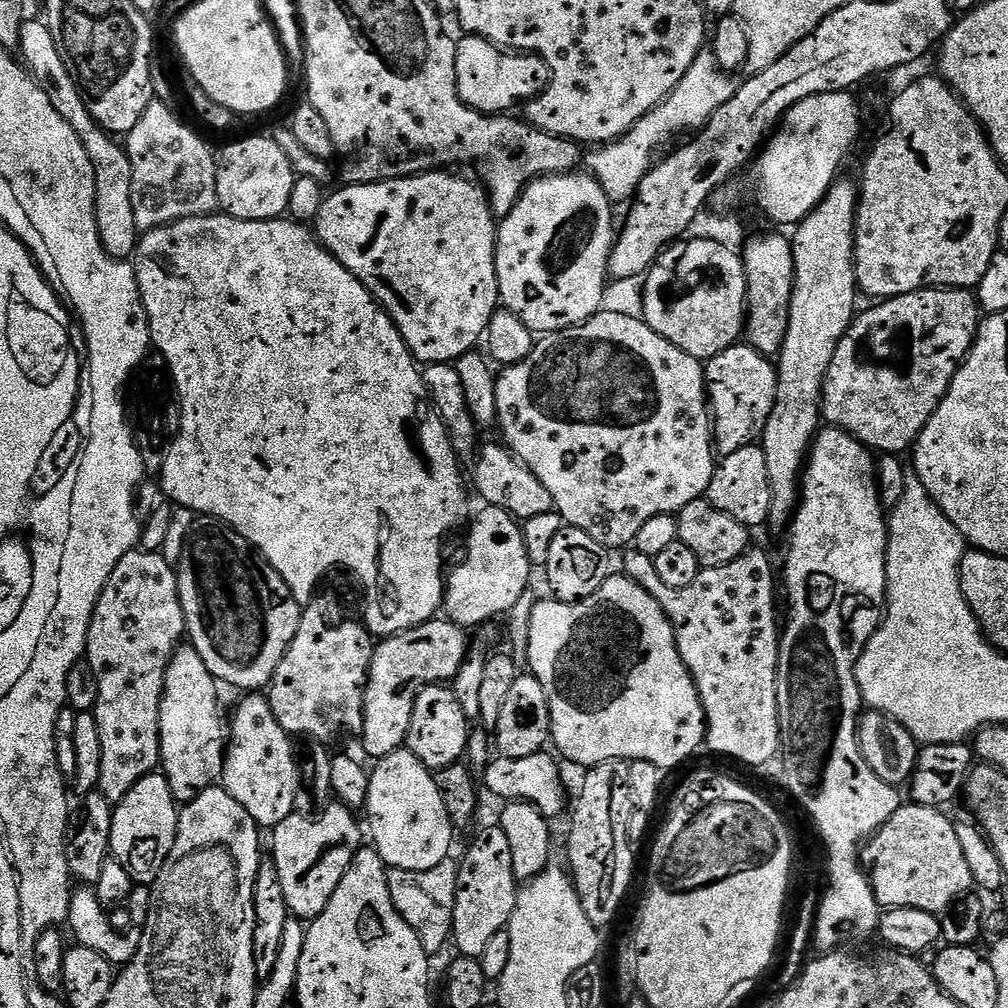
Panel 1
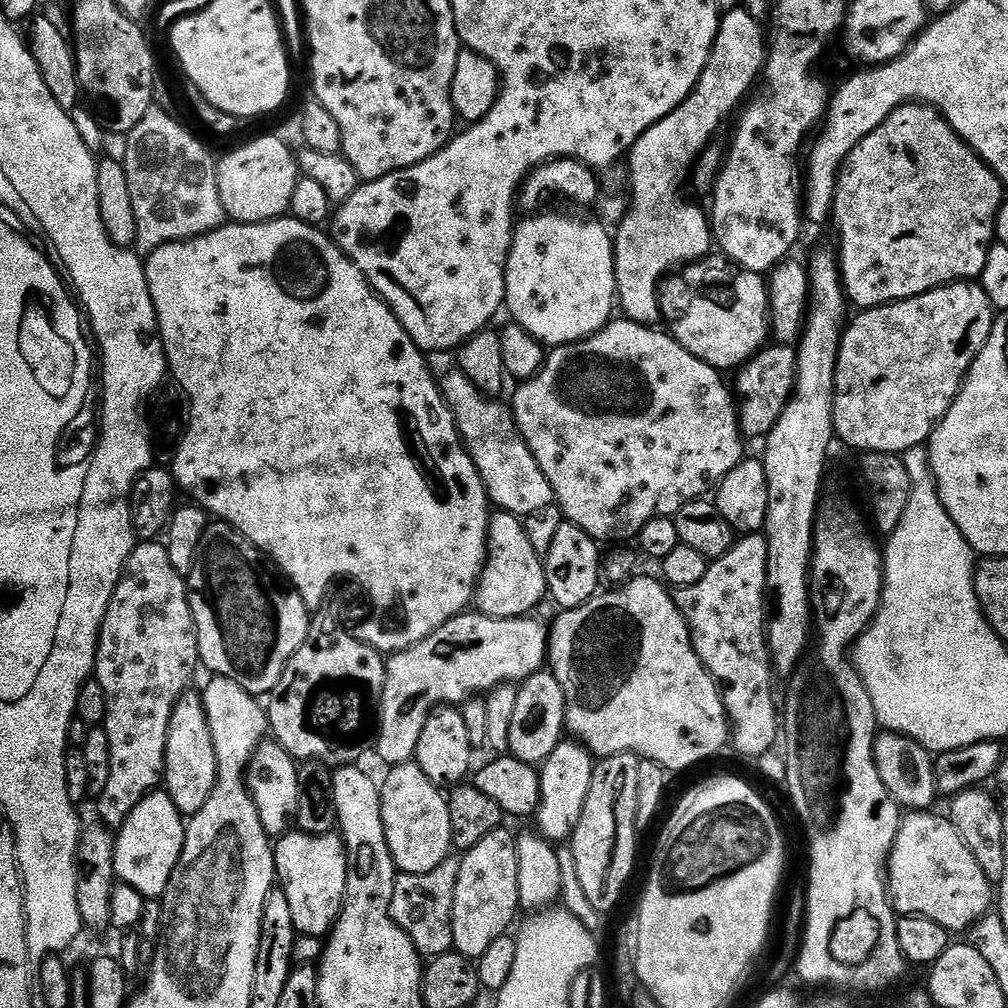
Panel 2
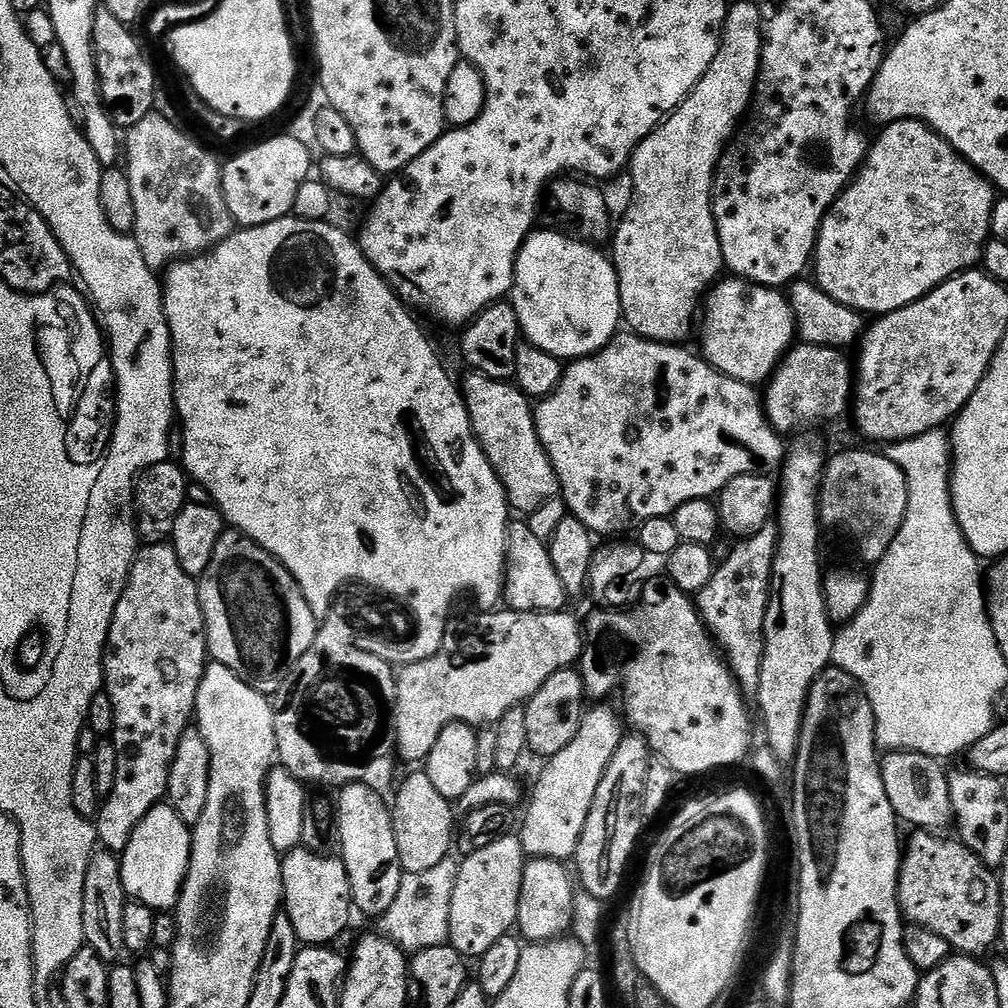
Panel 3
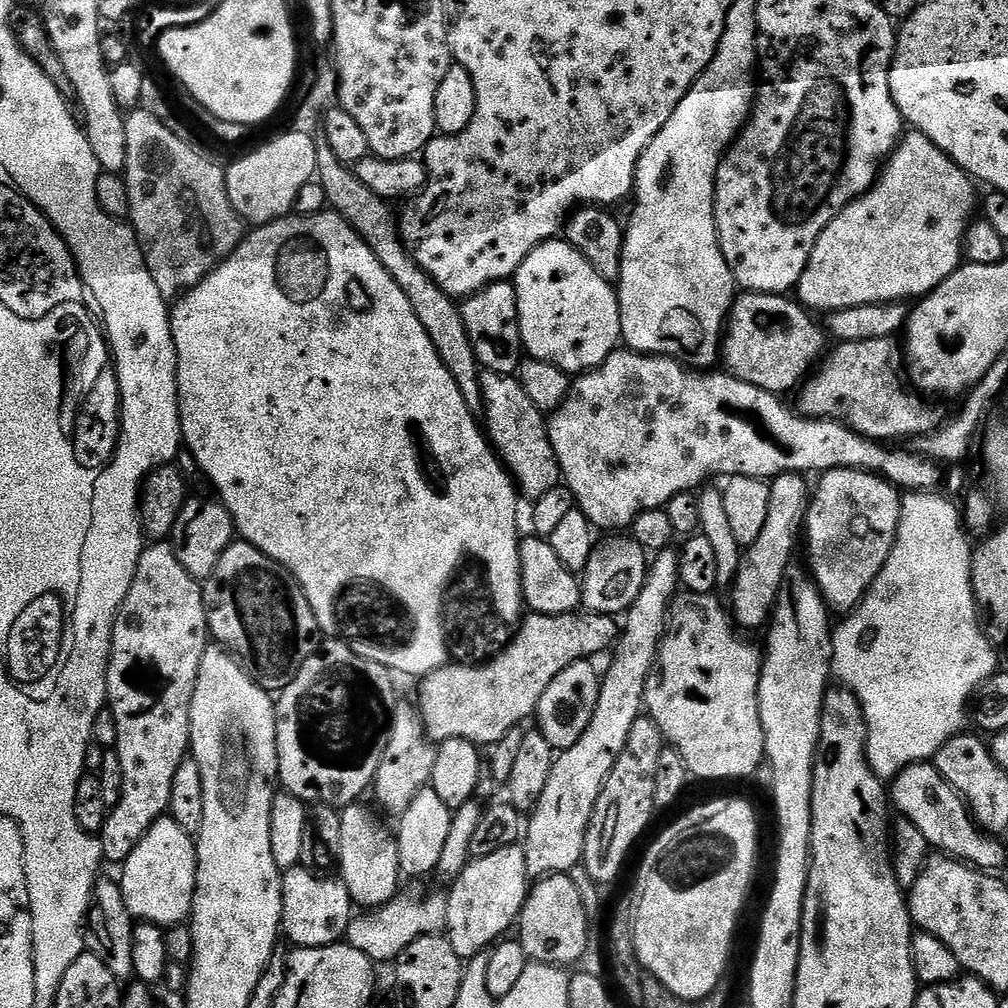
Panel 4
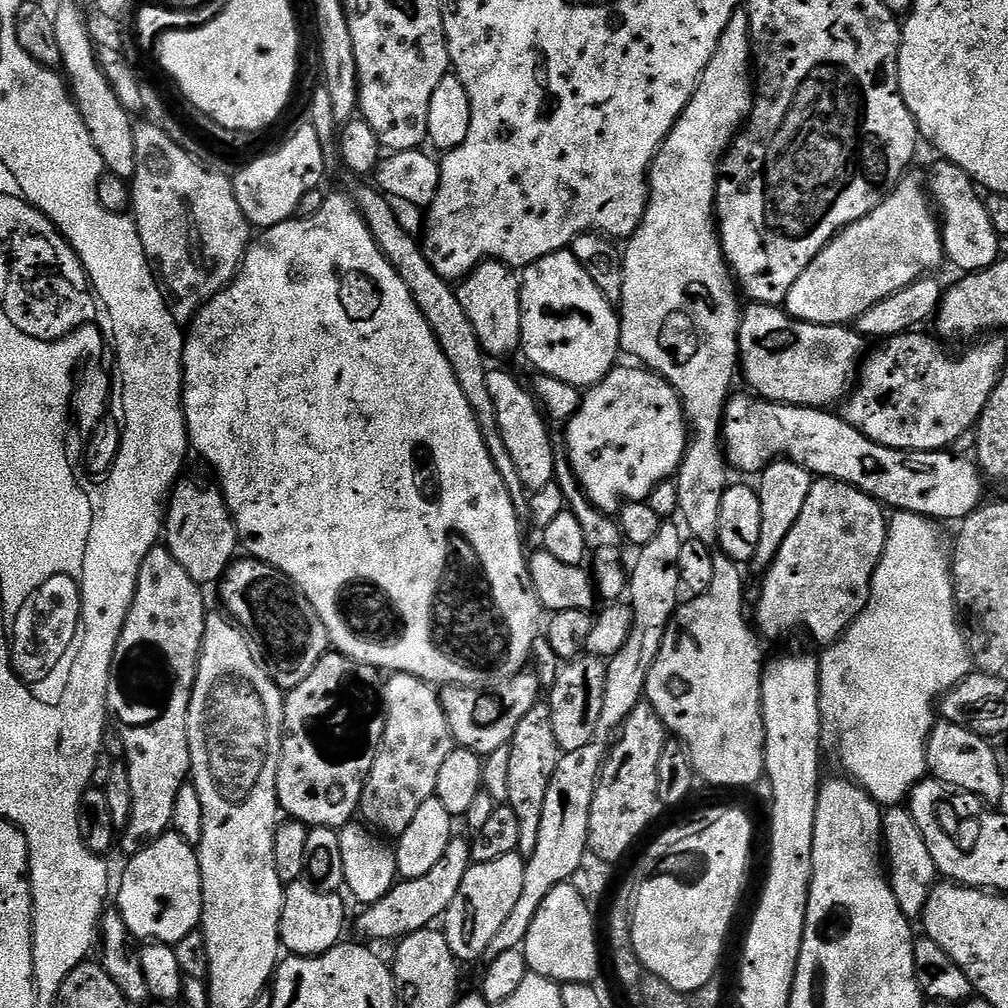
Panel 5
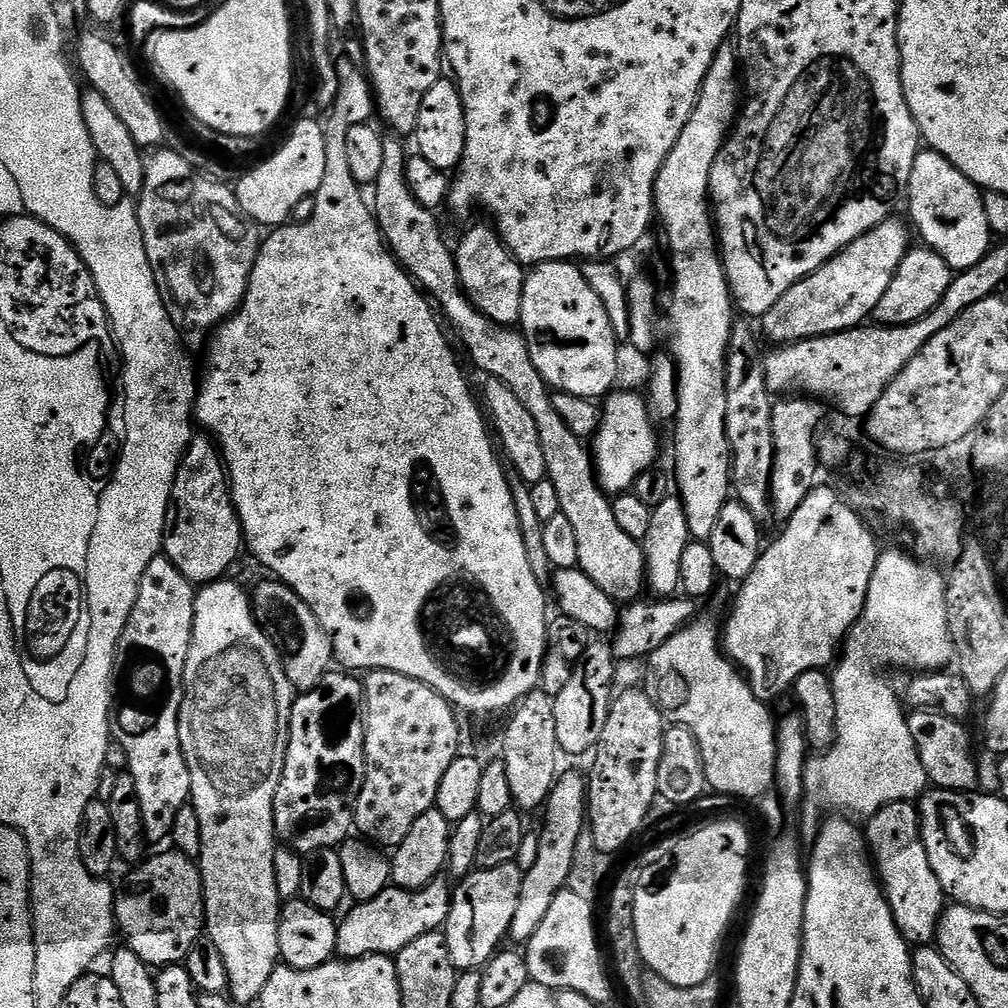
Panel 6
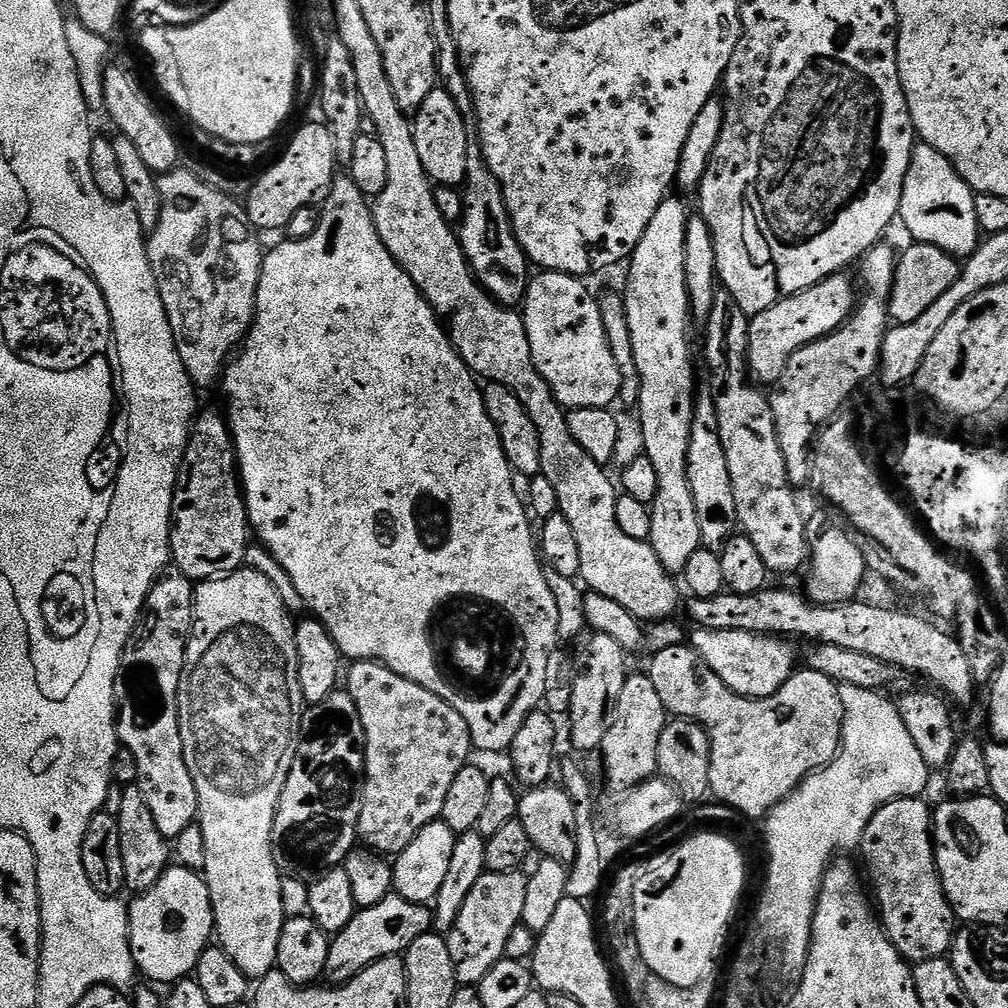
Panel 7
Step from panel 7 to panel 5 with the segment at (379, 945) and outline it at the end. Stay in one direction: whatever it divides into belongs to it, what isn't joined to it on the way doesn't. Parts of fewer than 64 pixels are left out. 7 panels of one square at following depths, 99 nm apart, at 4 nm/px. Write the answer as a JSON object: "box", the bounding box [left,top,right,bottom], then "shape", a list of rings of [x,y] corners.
{"box":[356,834,472,941],"shape":[[[460,834],[453,835],[446,846],[446,854],[438,858],[438,862],[430,869],[430,874],[422,874],[422,878],[413,880],[401,879],[392,885],[392,889],[378,902],[367,905],[364,913],[356,920],[356,928],[368,940],[399,941],[412,932],[435,925],[448,911],[450,902],[454,902],[454,894],[458,894],[458,886],[462,886],[462,878],[466,878],[466,870],[471,868],[472,846]]]}

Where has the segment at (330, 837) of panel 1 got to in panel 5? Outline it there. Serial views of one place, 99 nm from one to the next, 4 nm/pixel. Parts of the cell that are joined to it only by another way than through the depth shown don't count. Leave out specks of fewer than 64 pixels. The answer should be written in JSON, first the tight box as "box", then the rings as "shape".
{"box":[280,879,344,956],"shape":[[[303,879],[287,885],[280,919],[280,943],[285,953],[294,956],[321,956],[341,943],[344,932],[344,900],[336,892],[325,892]]]}

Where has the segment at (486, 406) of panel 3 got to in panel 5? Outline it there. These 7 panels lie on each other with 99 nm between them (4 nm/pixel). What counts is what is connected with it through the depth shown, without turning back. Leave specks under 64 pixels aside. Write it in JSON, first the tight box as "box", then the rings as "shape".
{"box":[488,371,558,493],"shape":[[[489,371],[488,389],[494,407],[498,409],[498,430],[502,430],[502,439],[506,442],[506,450],[510,450],[510,458],[514,458],[518,475],[529,493],[542,490],[542,486],[553,483],[556,479],[558,453],[552,445],[552,436],[548,433],[549,421],[540,411],[536,397],[525,385],[523,388],[510,373]]]}

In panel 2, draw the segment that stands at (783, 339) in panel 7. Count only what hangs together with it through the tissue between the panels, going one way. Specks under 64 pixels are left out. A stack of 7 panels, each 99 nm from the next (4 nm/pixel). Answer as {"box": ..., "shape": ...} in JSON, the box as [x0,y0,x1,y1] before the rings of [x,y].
{"box":[830,102,1006,309],"shape":[[[915,102],[904,104],[878,126],[850,154],[840,165],[840,177],[836,180],[836,197],[832,203],[830,224],[836,227],[836,236],[840,239],[838,259],[840,262],[840,277],[844,279],[844,294],[857,309],[877,308],[883,304],[893,304],[906,298],[926,294],[935,288],[953,284],[956,281],[975,281],[984,272],[988,249],[994,243],[996,234],[996,215],[1000,205],[1005,203],[1006,185],[994,174],[994,170],[981,158],[960,135],[953,130],[945,116],[930,104]]]}

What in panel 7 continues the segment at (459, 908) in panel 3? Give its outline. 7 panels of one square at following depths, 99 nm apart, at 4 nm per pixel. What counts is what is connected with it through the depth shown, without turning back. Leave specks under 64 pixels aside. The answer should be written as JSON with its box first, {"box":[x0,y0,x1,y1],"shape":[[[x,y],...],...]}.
{"box":[446,871,528,986],"shape":[[[485,871],[478,882],[474,882],[474,890],[470,890],[470,898],[466,898],[466,906],[458,914],[451,932],[446,939],[450,946],[450,958],[454,958],[454,974],[457,985],[479,986],[482,978],[490,974],[490,970],[499,960],[505,959],[508,939],[512,931],[520,924],[522,902],[526,902],[526,886],[528,878],[518,872]]]}

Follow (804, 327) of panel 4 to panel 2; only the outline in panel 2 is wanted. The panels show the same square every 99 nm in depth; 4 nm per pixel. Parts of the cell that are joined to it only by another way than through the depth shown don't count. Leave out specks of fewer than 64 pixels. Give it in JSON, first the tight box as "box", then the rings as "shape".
{"box":[660,254,770,370],"shape":[[[723,254],[709,255],[661,280],[660,314],[663,323],[669,324],[670,335],[686,350],[690,350],[694,358],[721,370],[743,368],[770,340],[770,309],[765,277],[759,272],[737,267]]]}

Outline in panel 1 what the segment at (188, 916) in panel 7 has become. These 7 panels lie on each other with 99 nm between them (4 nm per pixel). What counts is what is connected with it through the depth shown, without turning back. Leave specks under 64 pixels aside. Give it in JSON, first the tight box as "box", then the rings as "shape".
{"box":[111,774,178,886],"shape":[[[163,774],[142,778],[120,804],[115,805],[112,814],[111,855],[130,874],[137,885],[151,886],[162,874],[162,866],[174,846],[178,802],[172,796],[168,780]]]}

